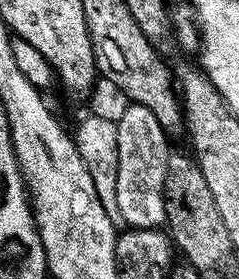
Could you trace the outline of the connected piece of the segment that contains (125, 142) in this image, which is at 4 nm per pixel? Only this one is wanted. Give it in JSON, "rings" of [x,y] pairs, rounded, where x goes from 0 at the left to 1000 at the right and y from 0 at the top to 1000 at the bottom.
{"rings":[[[544,366],[540,387],[485,430],[494,462],[494,763],[544,817],[669,817],[690,799],[690,638],[715,516],[711,487],[665,448],[665,419],[598,376]]]}

